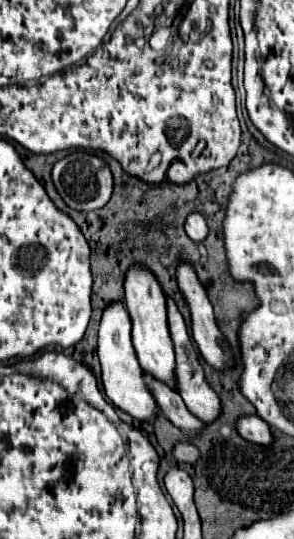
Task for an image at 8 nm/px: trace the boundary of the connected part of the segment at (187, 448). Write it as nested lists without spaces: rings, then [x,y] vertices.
[[[177,442],[177,444],[173,446],[171,454],[173,454],[179,462],[195,462],[195,460],[199,460],[199,450],[197,450],[193,444],[189,444],[189,442]]]

